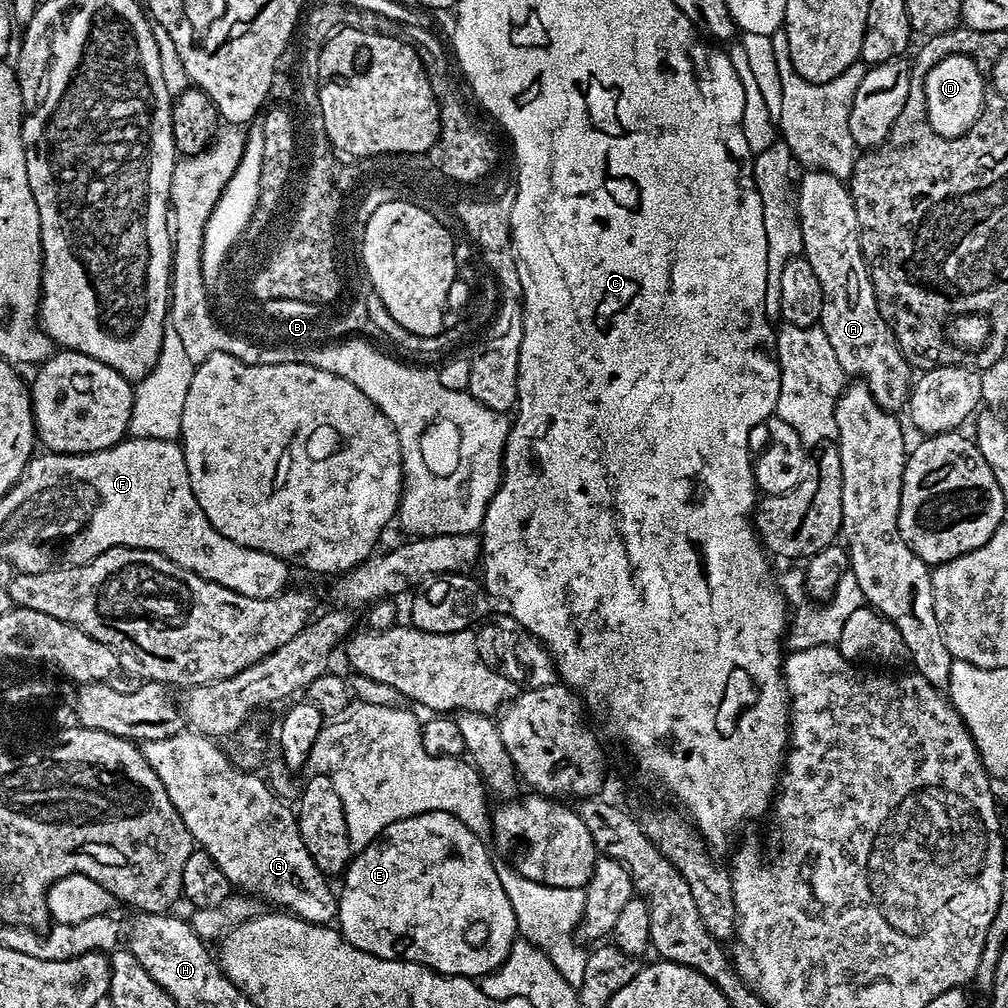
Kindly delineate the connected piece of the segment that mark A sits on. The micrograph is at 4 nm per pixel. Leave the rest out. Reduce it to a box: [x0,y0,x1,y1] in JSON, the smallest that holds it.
[794,170,914,413]

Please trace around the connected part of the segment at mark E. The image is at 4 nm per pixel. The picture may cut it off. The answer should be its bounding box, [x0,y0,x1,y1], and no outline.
[338,812,518,978]

